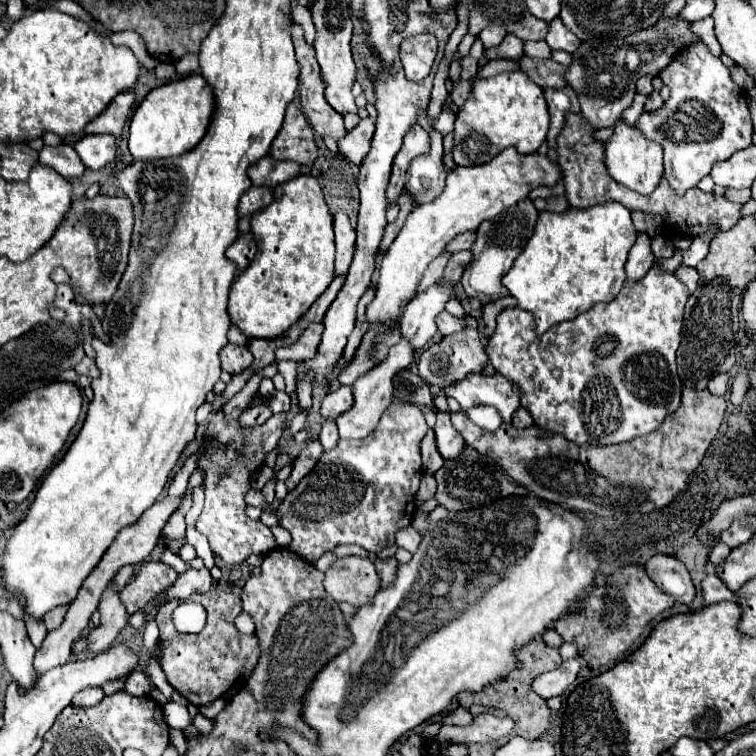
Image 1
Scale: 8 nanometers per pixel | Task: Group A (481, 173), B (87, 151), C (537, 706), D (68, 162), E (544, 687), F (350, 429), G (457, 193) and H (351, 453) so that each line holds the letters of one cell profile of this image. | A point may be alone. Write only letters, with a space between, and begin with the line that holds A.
A G
B
C
D
E
F
H

